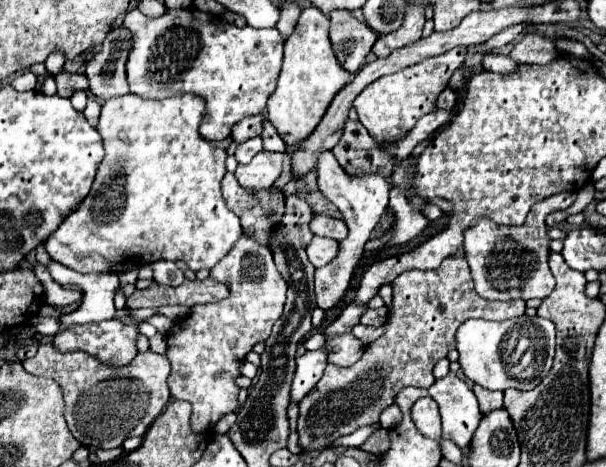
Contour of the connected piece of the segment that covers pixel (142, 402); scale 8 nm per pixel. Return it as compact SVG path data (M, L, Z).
M41 345L37 355L31 359L25 359L23 363L25 371L31 375L45 375L57 381L63 389L63 399L65 399L65 413L67 413L67 425L73 433L73 437L89 447L89 449L113 449L121 447L121 443L129 437L143 437L149 425L163 413L163 409L169 403L169 387L167 387L167 377L169 377L169 359L165 355L153 353L151 349L147 353L137 353L135 359L127 365L115 367L111 363L103 363L97 357L85 353L85 351L73 351L73 353L61 353L55 345Z

